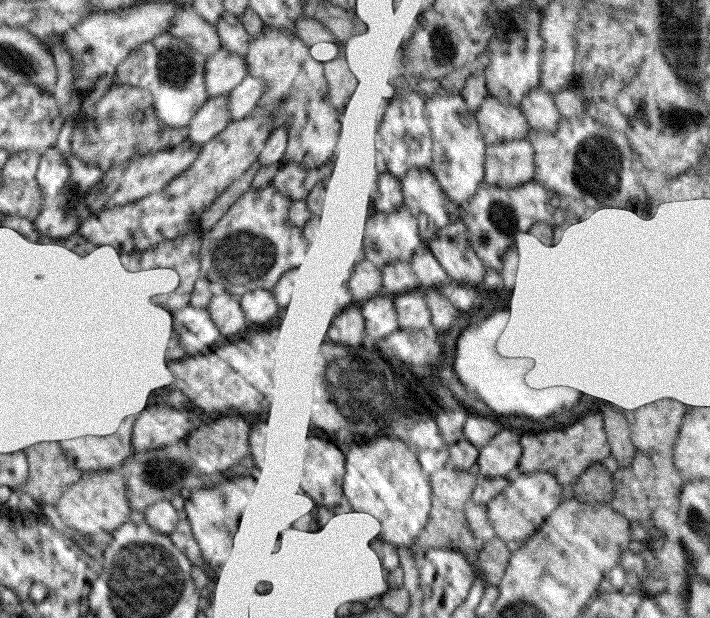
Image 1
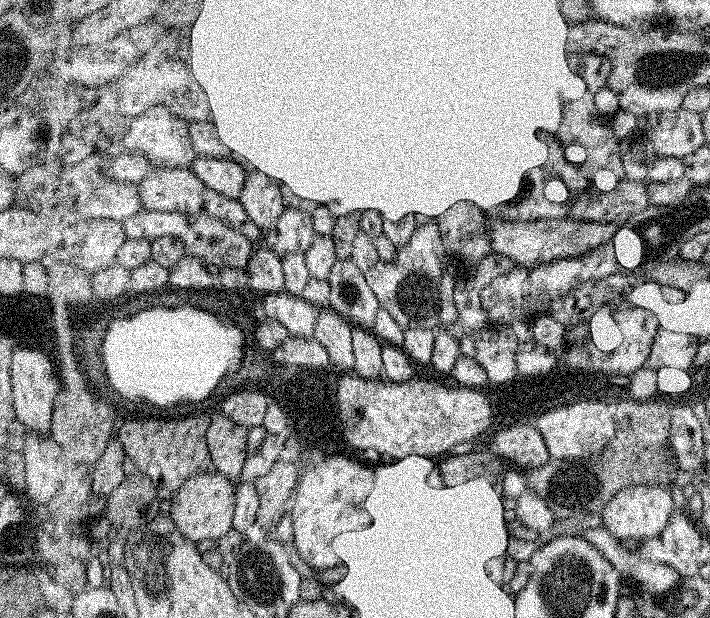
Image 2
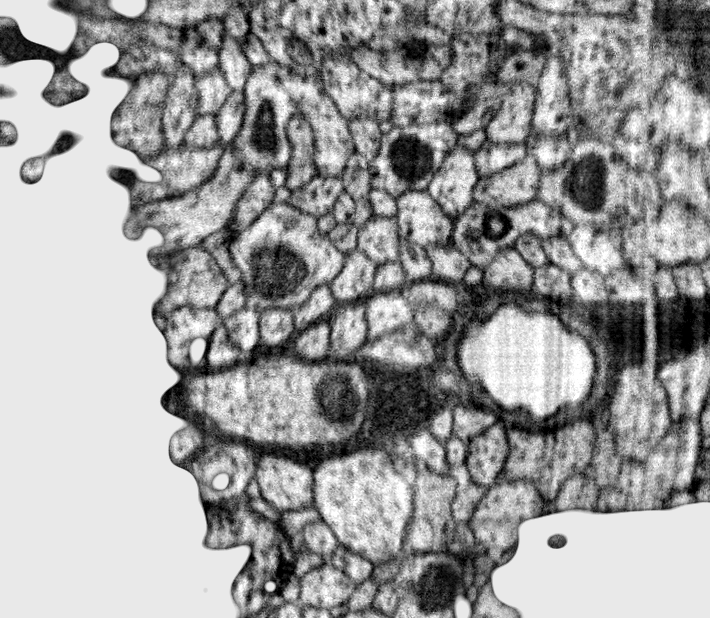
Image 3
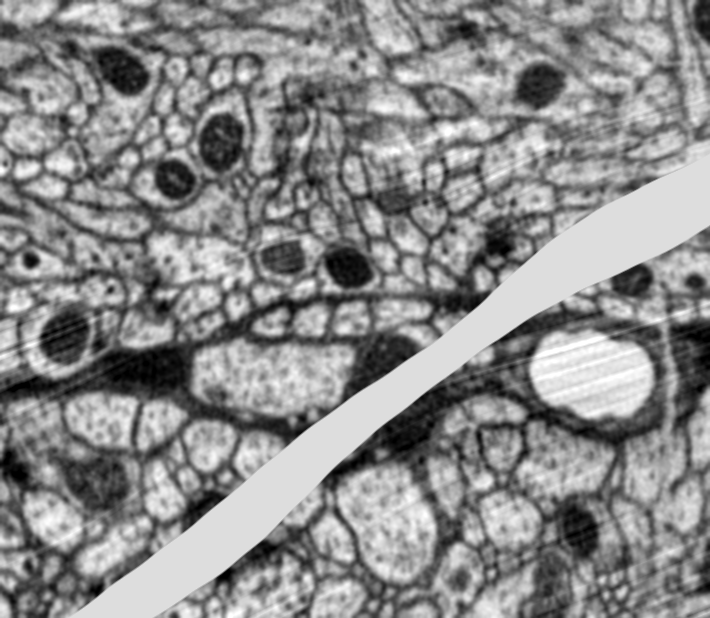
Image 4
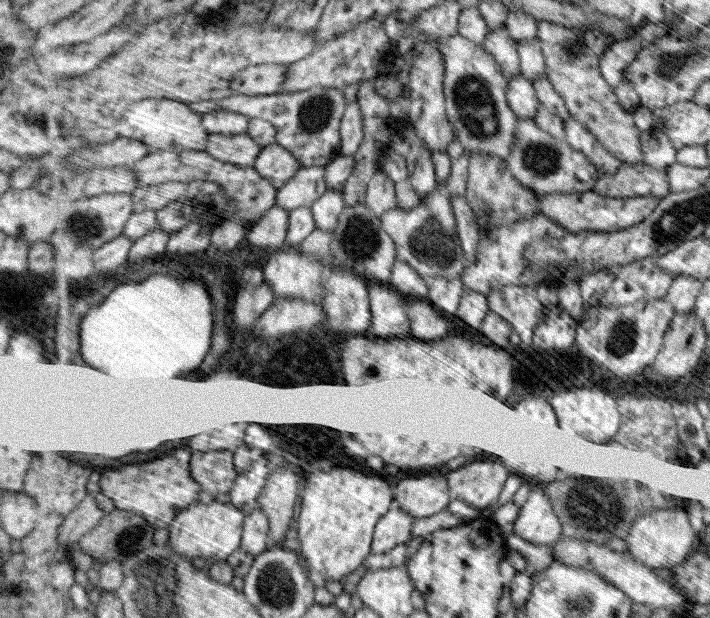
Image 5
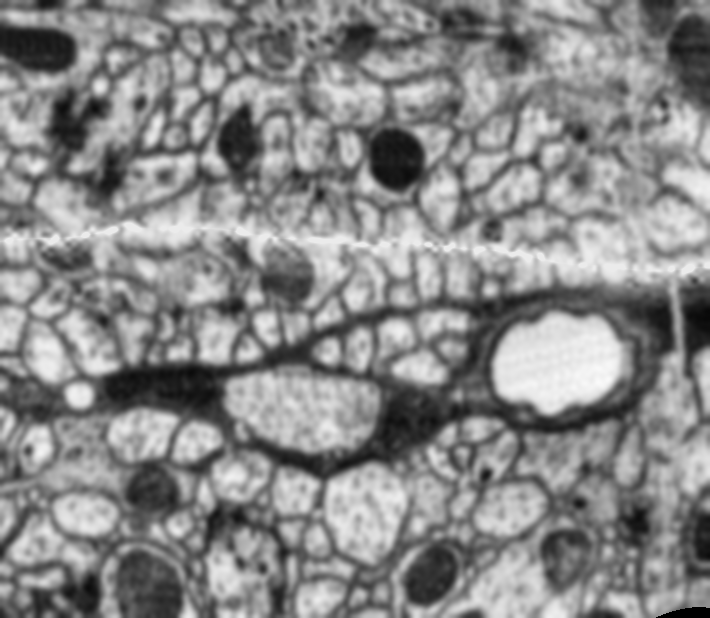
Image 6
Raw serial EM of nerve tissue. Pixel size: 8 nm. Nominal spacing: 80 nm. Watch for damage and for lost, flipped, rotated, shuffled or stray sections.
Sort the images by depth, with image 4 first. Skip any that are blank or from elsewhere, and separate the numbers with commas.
4, 5, 2, 6, 3, 1

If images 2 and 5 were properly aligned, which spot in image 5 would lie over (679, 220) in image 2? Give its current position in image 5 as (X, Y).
(707, 200)

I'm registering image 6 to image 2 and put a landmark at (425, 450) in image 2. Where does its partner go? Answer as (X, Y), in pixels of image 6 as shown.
(289, 447)

